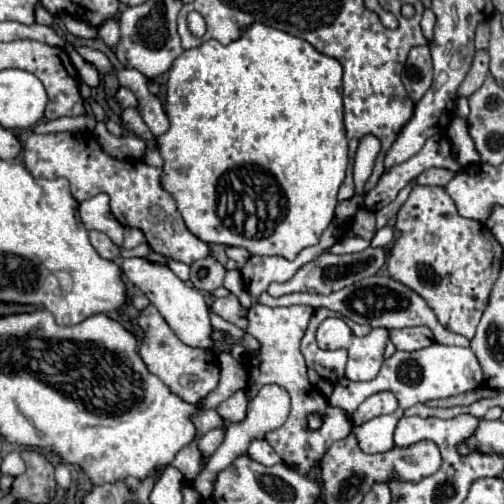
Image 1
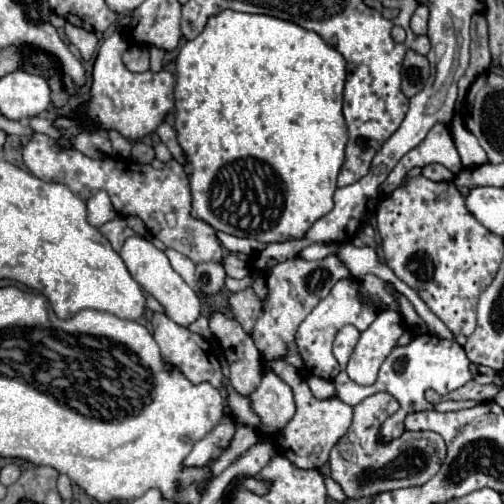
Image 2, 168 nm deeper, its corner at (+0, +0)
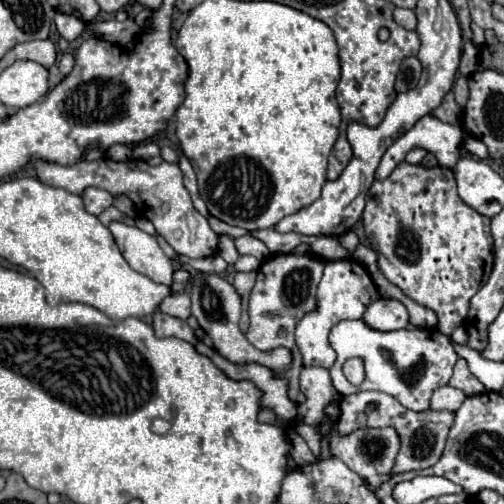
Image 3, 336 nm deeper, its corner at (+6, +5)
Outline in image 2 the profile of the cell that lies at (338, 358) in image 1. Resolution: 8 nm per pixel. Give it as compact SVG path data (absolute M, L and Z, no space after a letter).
M342 278L334 284L334 288L330 290L330 294L320 300L320 304L306 316L306 320L298 326L298 332L296 332L296 346L298 346L298 352L304 360L304 366L306 370L312 374L312 376L320 376L320 378L326 378L326 380L334 380L340 366L332 354L332 342L334 342L334 336L338 334L338 330L346 324L352 324L356 326L360 332L366 330L374 318L378 316L378 308L370 302L370 300L362 300L360 292L358 292L358 280L356 278Z

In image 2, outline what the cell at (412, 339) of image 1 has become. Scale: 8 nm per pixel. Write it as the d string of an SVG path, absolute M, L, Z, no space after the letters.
M382 310L376 320L362 332L354 354L348 362L348 376L360 386L370 386L376 382L378 370L386 360L386 354L396 346L404 332L402 318L396 310Z

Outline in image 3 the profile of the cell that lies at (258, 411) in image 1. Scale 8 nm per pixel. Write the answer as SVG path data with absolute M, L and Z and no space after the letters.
M296 253L270 255L260 265L256 285L250 293L250 307L248 307L250 327L246 331L246 339L260 351L272 351L278 347L290 349L292 353L290 369L276 371L276 373L280 373L280 377L288 377L288 397L292 397L292 401L296 403L302 403L304 395L298 389L302 355L294 343L294 329L296 329L296 321L316 307L316 287L322 279L324 265L326 261L318 255L296 255Z

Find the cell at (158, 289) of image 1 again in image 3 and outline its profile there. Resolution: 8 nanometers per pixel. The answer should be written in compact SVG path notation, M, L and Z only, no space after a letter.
M118 221L110 225L110 231L114 235L120 253L134 271L146 275L156 283L172 285L174 277L172 261L164 255L164 251L160 249L160 245L152 235L140 231L138 227L130 227Z

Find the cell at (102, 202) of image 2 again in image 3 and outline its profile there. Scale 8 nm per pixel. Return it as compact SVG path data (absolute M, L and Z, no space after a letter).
M96 187L86 189L84 195L82 195L82 199L84 199L86 211L92 213L92 215L100 215L100 213L102 213L104 209L108 209L108 207L112 205L112 201L114 201L114 197L112 197L108 191L96 189Z

